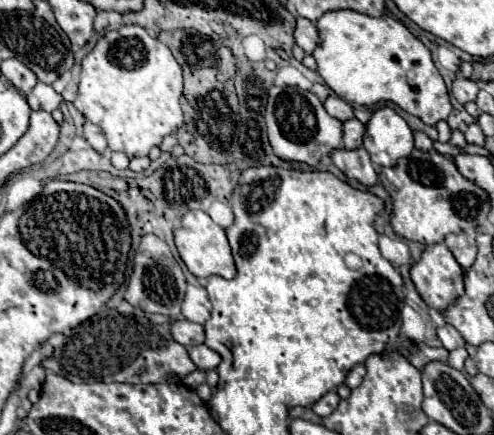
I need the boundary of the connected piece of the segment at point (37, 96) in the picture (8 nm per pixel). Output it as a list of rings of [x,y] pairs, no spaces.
[[[38,83],[38,85],[26,95],[26,101],[28,101],[30,109],[54,111],[54,109],[58,109],[58,105],[62,103],[62,97],[60,97],[50,85]]]

